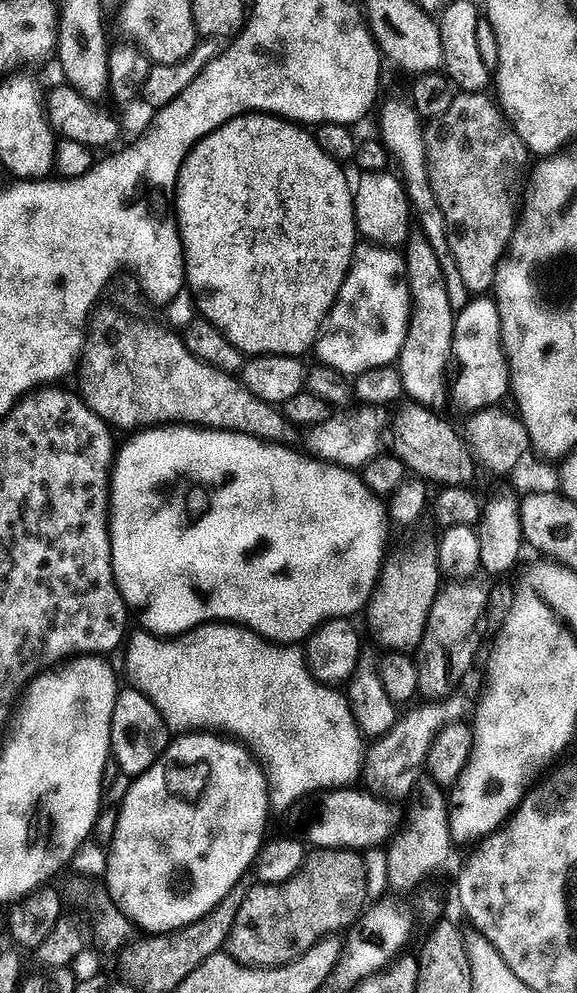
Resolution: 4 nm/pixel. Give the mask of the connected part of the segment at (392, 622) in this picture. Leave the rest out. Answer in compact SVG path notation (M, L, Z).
M435 535L414 541L408 553L397 558L396 564L385 563L366 609L368 628L385 653L412 654L419 649L441 587L440 549Z

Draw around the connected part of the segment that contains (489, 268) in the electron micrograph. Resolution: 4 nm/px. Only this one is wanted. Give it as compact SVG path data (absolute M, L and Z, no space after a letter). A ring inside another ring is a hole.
M488 94L460 95L449 113L425 131L424 140L428 151L432 199L435 207L445 214L447 229L451 233L449 248L460 267L462 279L472 294L491 293L496 286L496 269L507 256L516 225L520 223L522 197L530 176L528 147L512 129L504 109Z

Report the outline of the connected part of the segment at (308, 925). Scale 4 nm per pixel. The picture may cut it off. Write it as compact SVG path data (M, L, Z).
M346 848L312 850L304 859L302 870L298 870L298 874L290 878L290 882L257 883L256 889L244 901L239 901L236 921L228 936L227 955L234 957L240 964L249 968L285 968L287 964L300 960L320 941L335 937L343 928L351 929L361 919L366 908L364 903L367 901L369 903L370 900L368 893L370 864L367 859L364 861L363 858L364 856L359 851L349 851Z

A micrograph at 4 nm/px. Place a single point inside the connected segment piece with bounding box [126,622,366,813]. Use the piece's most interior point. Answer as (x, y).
(219, 679)

